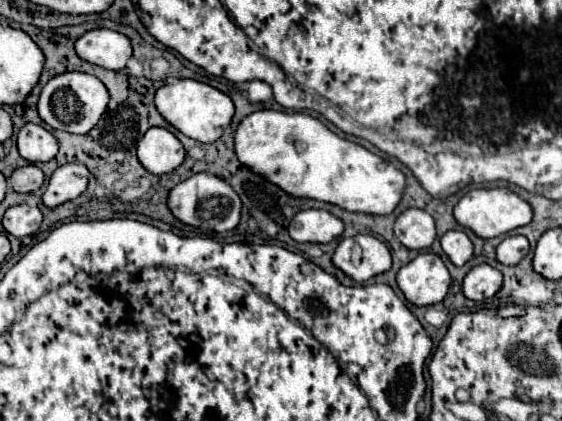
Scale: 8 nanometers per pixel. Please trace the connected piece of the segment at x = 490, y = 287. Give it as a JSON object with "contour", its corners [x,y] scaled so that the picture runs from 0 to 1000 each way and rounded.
{"contour":[[[856,625],[827,653],[824,696],[831,710],[859,715],[863,705],[877,705],[888,691],[891,672],[895,672],[895,653],[881,634]]]}

